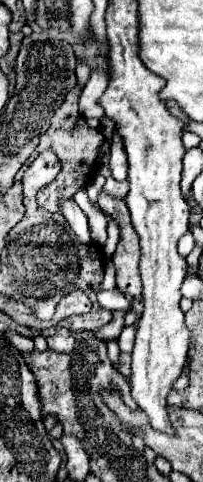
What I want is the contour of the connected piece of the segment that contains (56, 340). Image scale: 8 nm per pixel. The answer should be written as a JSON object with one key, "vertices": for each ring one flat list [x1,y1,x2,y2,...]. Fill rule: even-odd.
{"vertices":[[58,329,54,335,48,337,48,347,50,347,52,351,64,353,64,337,72,337,72,331,68,331,68,329]]}

